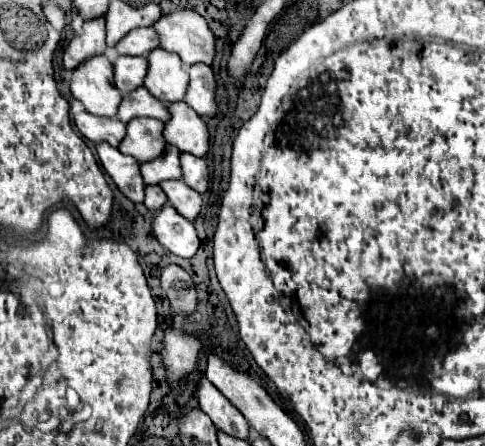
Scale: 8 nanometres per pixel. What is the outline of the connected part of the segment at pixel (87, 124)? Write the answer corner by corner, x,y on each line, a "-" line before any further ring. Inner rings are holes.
81,111
75,115
75,125
81,135
91,143
109,143
117,147
125,137
125,125
117,117
109,119

